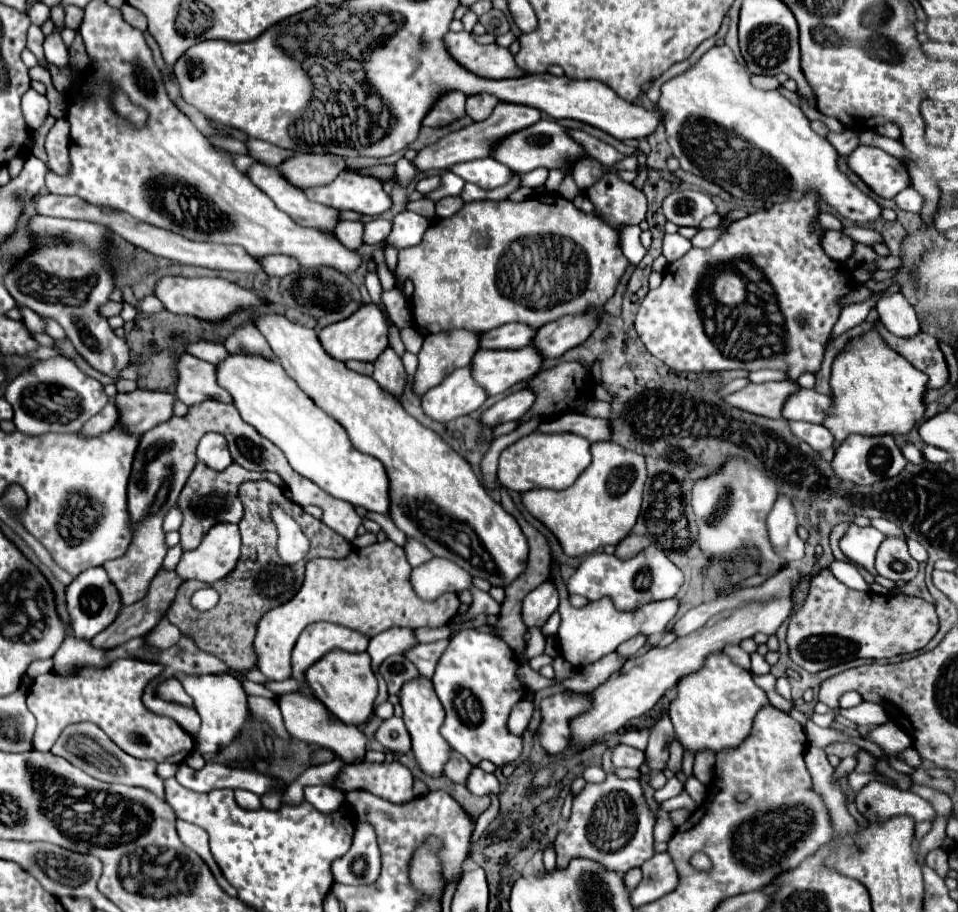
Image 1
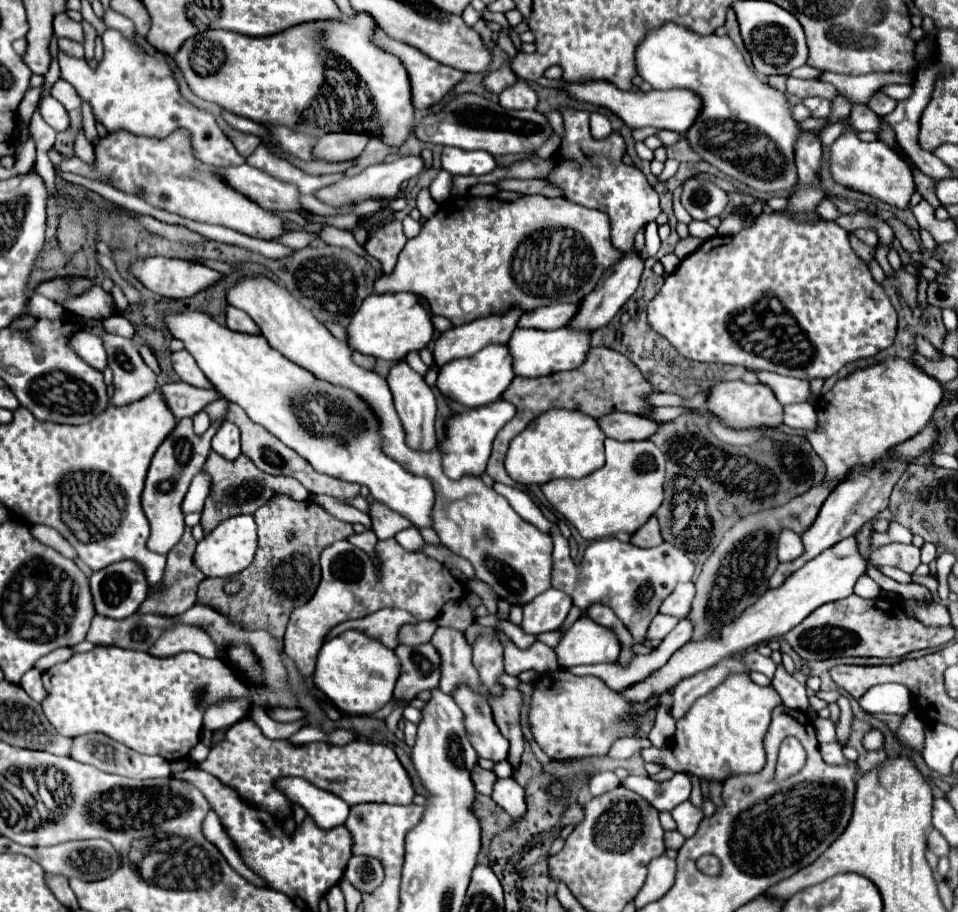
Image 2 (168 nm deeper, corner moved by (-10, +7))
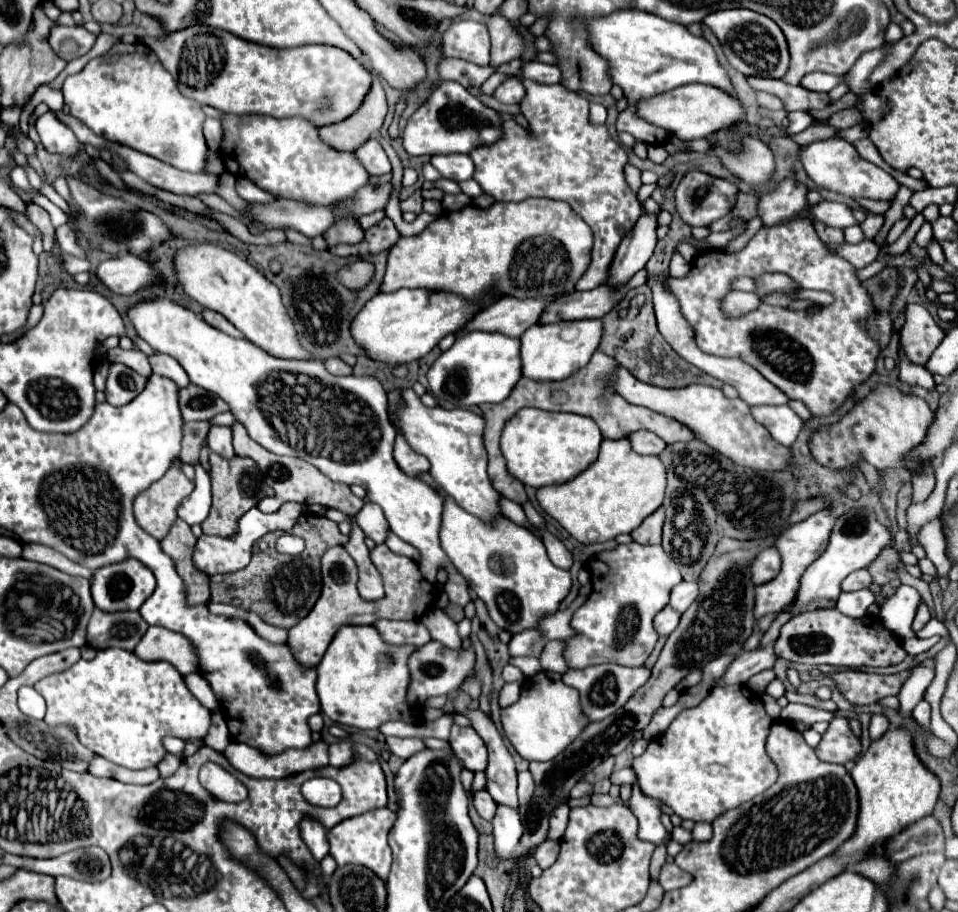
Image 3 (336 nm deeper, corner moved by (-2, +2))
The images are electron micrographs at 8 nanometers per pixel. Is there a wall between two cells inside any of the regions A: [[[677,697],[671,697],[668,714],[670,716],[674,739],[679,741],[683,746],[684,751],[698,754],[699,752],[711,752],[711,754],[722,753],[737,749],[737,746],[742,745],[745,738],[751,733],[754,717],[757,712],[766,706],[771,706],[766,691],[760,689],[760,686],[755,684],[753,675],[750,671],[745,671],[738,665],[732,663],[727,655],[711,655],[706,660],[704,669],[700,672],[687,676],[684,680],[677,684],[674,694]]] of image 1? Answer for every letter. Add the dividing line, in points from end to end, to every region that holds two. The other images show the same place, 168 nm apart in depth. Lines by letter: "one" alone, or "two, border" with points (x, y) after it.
A: one

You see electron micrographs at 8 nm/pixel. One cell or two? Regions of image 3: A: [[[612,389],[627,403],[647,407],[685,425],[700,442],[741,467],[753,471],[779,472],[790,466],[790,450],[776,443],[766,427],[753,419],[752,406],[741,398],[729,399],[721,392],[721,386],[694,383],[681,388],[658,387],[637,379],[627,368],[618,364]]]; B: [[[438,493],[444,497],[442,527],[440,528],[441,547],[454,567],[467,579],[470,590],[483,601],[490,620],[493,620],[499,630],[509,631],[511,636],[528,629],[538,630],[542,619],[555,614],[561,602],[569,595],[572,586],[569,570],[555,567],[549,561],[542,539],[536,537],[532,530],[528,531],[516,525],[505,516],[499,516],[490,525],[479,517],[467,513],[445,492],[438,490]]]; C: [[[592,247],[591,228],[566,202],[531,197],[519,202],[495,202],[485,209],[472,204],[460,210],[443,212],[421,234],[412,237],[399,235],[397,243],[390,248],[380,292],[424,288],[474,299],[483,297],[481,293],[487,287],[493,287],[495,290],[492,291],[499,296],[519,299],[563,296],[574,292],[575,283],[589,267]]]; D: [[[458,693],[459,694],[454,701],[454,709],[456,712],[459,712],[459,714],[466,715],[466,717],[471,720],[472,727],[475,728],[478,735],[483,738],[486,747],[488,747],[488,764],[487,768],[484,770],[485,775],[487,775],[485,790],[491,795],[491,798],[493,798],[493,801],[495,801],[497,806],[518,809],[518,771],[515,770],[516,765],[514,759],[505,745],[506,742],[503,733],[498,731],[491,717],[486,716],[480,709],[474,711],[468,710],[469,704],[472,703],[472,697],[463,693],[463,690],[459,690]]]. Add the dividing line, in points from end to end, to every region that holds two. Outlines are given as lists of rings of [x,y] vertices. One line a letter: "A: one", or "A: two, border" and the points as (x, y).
A: one
B: one
C: one
D: one

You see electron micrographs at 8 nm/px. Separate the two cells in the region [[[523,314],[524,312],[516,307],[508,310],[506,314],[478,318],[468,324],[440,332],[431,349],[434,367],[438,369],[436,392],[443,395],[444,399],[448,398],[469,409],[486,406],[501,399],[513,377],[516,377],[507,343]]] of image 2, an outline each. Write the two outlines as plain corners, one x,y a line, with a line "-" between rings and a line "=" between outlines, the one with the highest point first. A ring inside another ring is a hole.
516,307
508,310
506,314
478,318
468,322
468,324
462,324
461,326
449,328
445,332
440,332
439,338
435,340
435,345
431,349
435,362
434,367
440,369
452,360
471,357
489,344
507,345
511,338
511,333
516,330
516,324
523,314
524,312
519,307
=
489,344
477,354
467,358
458,358
438,369
436,392
444,399
458,402
469,409
486,406
502,398
503,392
516,377
512,367
512,359
506,344

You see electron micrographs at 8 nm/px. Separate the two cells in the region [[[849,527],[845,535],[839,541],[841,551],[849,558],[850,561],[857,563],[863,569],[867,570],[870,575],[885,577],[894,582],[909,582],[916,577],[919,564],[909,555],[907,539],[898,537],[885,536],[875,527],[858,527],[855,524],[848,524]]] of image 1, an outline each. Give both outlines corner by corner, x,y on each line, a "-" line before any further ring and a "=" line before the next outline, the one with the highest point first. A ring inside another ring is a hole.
855,524
848,525
845,535
839,541
840,550
850,561
860,565
870,575
877,576
875,567
876,554
886,536
872,526
858,527
=
886,536
876,554
877,574
894,582
909,582
916,577
918,562
909,555
907,539

